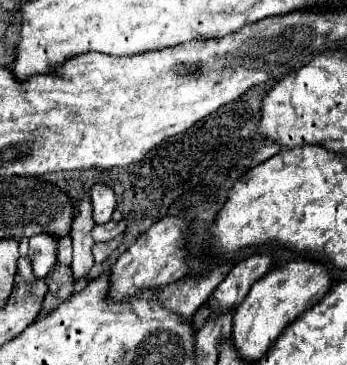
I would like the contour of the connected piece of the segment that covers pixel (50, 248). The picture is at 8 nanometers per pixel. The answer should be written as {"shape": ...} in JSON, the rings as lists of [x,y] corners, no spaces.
{"shape":[[[48,236],[30,238],[28,258],[30,258],[30,264],[32,264],[36,278],[46,278],[52,272],[52,266],[56,264],[56,242],[54,242],[54,238],[48,238]]]}

